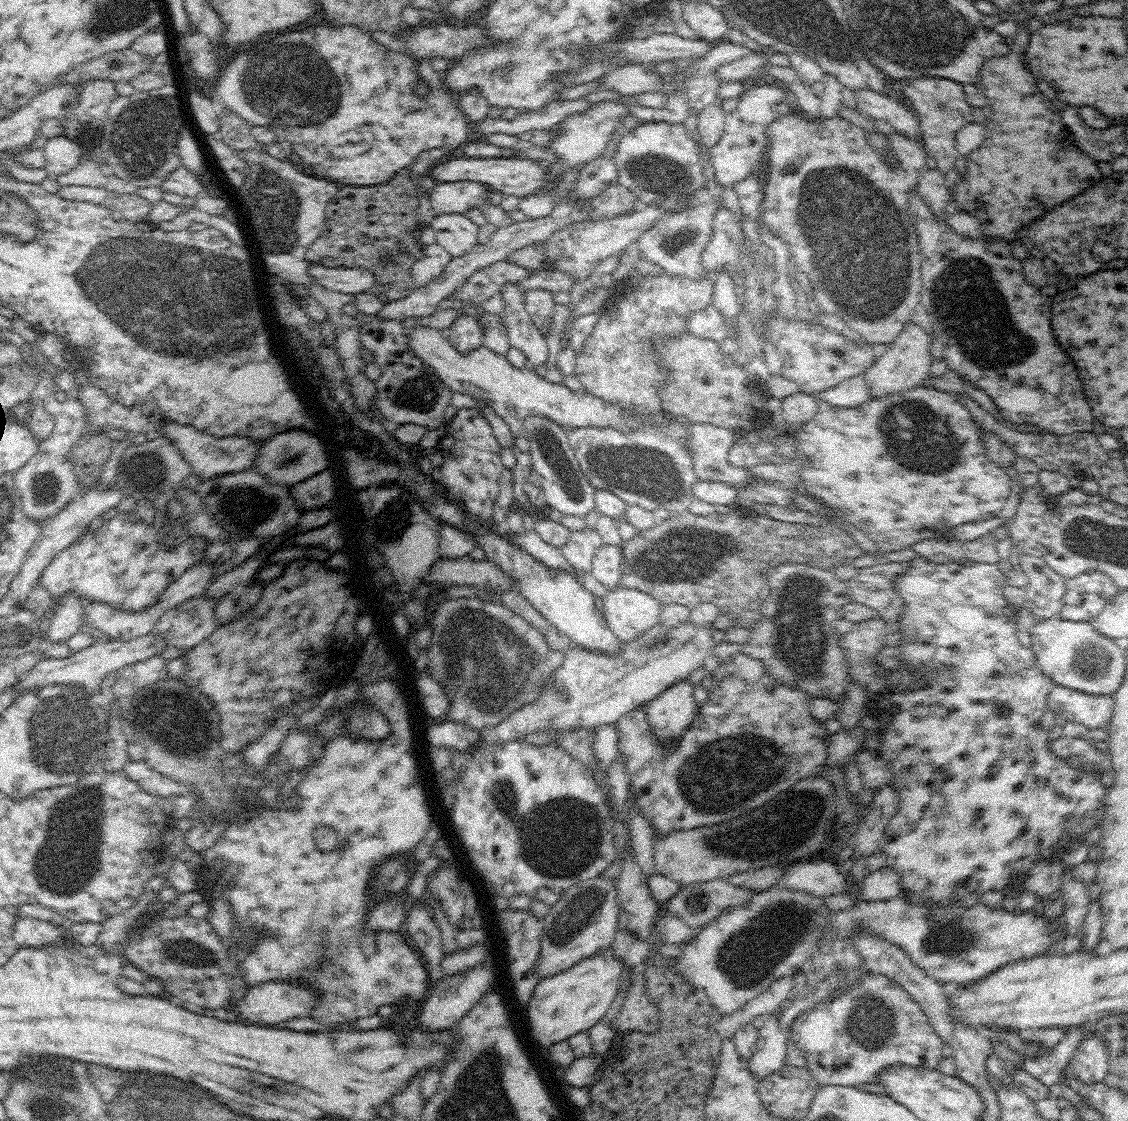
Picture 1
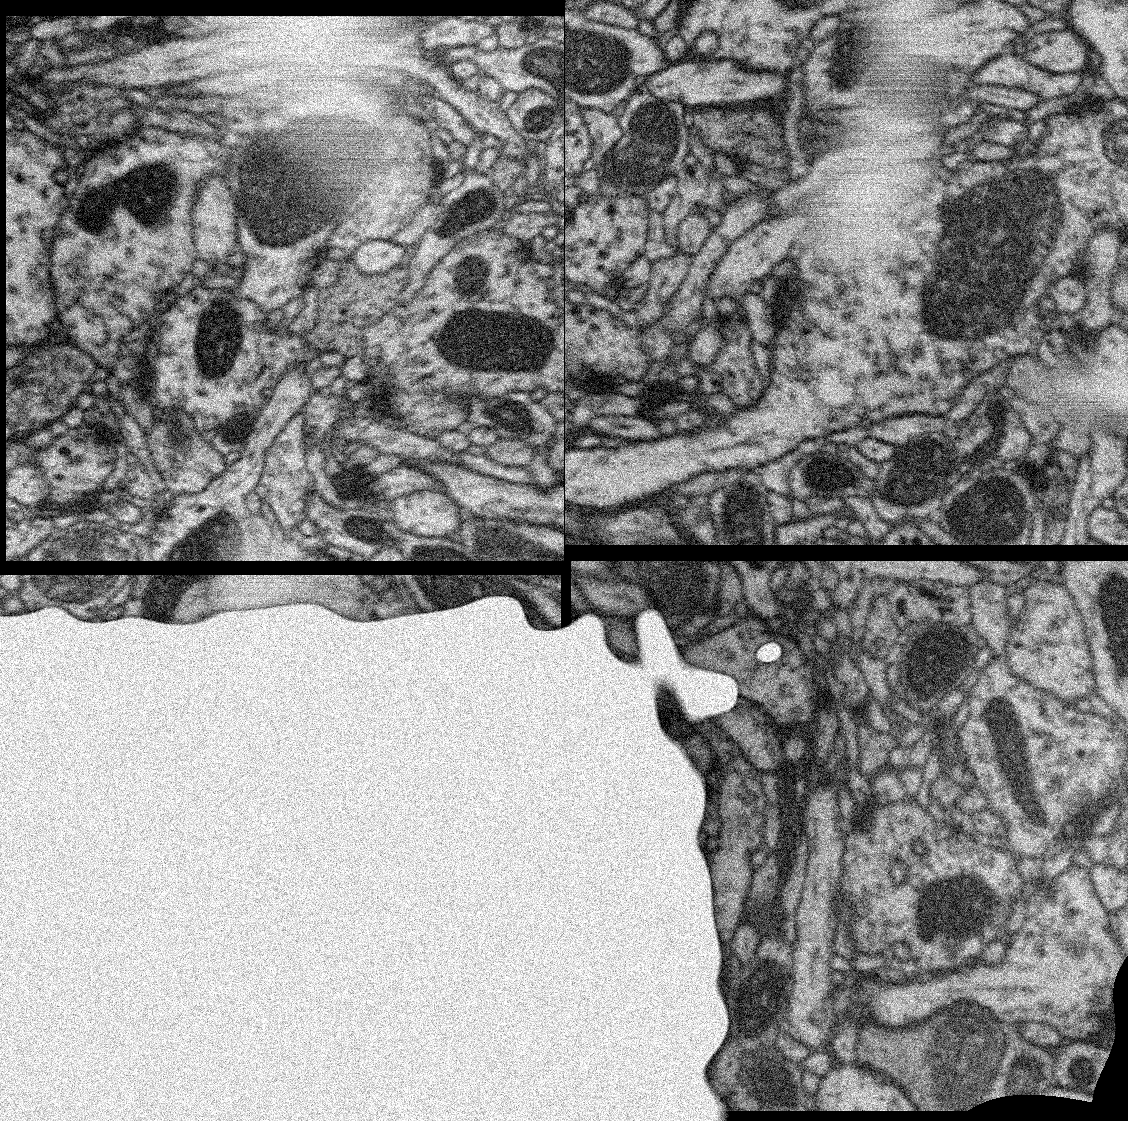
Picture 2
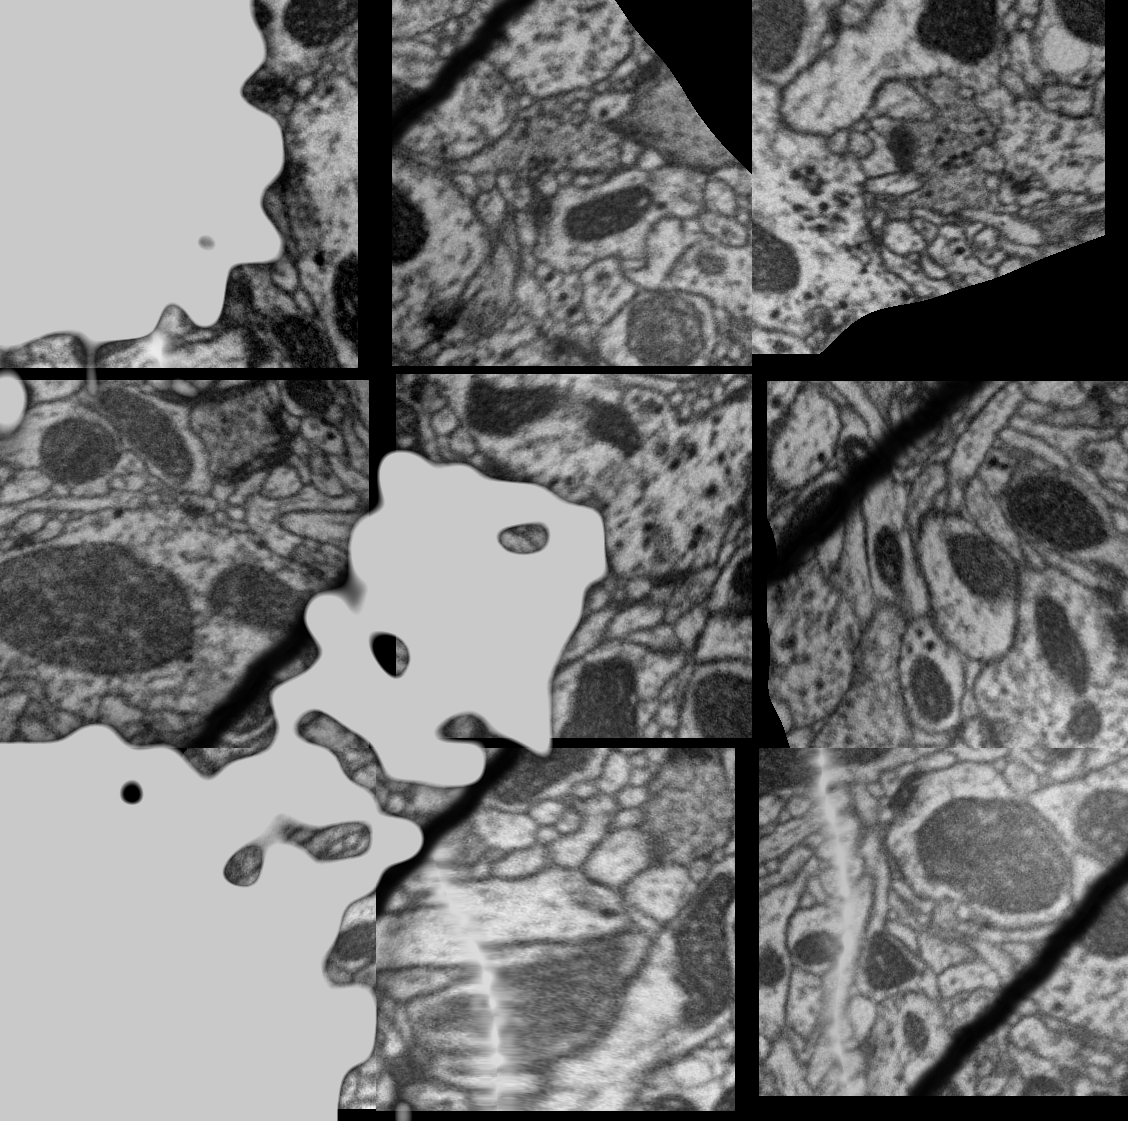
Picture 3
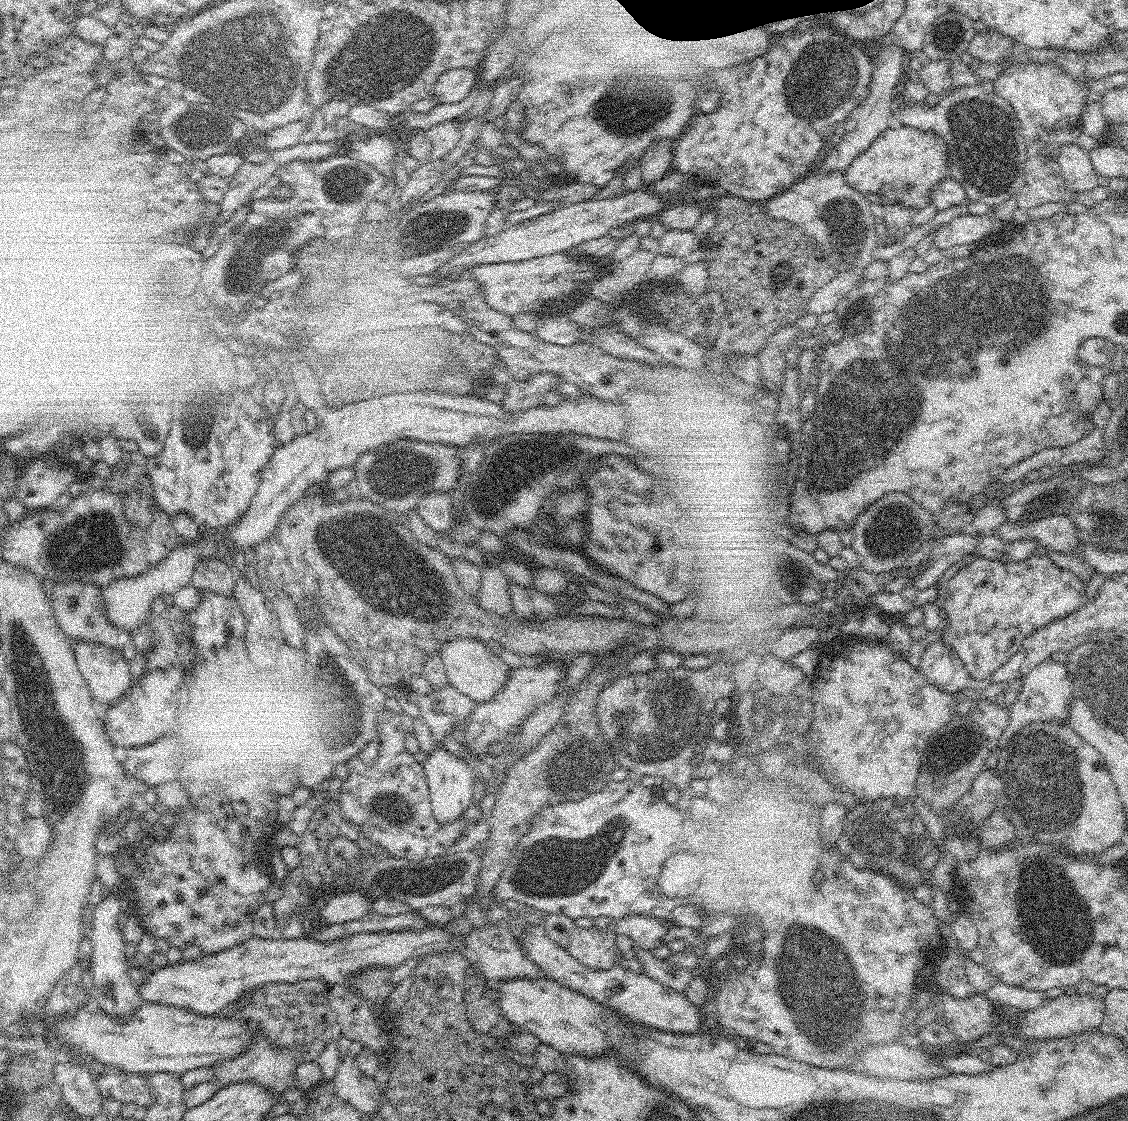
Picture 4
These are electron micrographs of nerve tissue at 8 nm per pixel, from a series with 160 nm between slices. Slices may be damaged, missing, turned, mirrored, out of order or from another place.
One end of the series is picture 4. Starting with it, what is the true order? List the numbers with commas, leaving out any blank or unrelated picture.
4, 1, 3, 2

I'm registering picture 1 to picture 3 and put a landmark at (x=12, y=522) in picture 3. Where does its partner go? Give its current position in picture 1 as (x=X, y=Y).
(x=134, y=203)

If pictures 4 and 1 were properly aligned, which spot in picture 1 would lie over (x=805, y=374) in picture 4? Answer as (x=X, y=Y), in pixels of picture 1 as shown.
(x=332, y=334)

